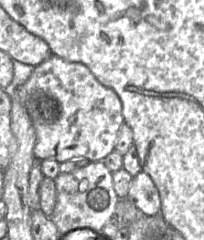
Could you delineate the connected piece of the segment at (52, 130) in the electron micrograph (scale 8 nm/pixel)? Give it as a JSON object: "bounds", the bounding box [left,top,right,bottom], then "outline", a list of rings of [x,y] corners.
{"bounds":[17,54,124,163],"outline":[[[52,54],[49,59],[34,67],[28,80],[17,88],[17,93],[35,128],[33,152],[38,161],[52,158],[62,163],[81,157],[90,162],[102,161],[115,150],[118,131],[124,124],[121,100],[114,90],[103,86],[83,63],[66,61]]]}

